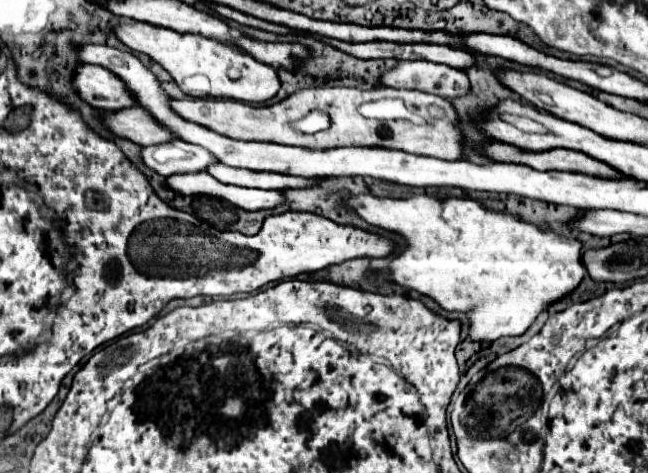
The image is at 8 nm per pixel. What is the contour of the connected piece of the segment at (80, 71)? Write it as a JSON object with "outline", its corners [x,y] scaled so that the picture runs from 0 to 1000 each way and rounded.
{"outline":[[[123,137],[114,150],[111,184],[127,214],[151,235],[182,235],[210,222],[194,180],[176,154],[151,137]]]}

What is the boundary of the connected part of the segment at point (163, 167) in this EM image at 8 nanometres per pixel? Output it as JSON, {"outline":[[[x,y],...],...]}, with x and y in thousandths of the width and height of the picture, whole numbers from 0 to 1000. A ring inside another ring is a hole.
{"outline":[[[278,294],[247,302],[247,307],[219,311],[216,340],[250,374],[259,374],[269,366],[318,362],[321,349],[333,345],[330,332],[318,315],[312,315],[306,307],[284,302]]]}

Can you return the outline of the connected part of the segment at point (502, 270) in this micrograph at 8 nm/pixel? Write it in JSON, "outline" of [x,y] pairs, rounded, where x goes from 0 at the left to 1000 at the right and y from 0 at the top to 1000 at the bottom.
{"outline":[[[639,408],[620,421],[549,412],[537,425],[537,438],[568,476],[623,501],[627,522],[608,543],[608,552],[599,556],[599,590],[630,615],[645,615],[648,624],[670,632],[685,658],[719,662],[725,683],[722,708],[738,725],[809,708],[836,658],[880,624],[904,581],[904,564],[898,556],[898,514],[889,501],[870,501],[849,484],[833,484],[793,450],[750,442],[750,433],[738,421],[676,421],[657,408]]]}

